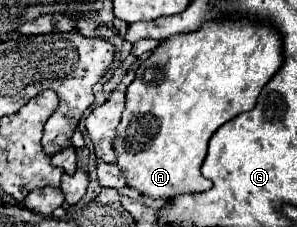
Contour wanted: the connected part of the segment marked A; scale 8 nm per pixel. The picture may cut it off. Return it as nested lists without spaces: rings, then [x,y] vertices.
[[[251,20],[209,22],[197,32],[177,34],[161,42],[153,54],[139,64],[135,80],[127,88],[125,110],[113,140],[117,166],[121,168],[127,186],[135,188],[143,196],[163,200],[209,190],[213,182],[201,176],[201,164],[207,154],[209,138],[227,120],[255,106],[261,88],[279,70],[281,62],[279,34],[269,24]]]

